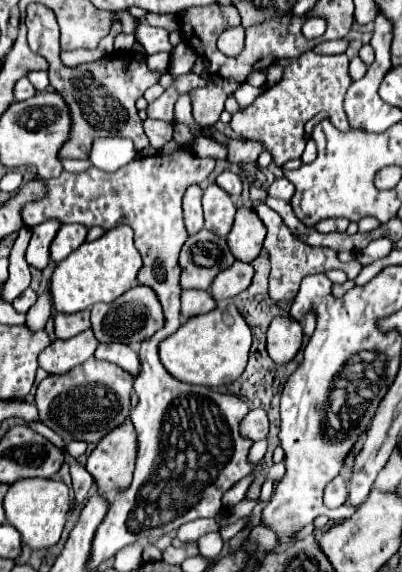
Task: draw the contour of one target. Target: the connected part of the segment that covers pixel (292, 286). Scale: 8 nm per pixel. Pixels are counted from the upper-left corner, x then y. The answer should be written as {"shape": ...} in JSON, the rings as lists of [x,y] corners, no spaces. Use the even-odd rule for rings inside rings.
{"shape":[[[260,203],[256,209],[258,217],[262,219],[262,223],[268,229],[266,241],[264,241],[264,249],[268,253],[270,259],[270,285],[268,285],[268,295],[272,301],[280,303],[280,301],[292,301],[300,289],[300,283],[304,277],[314,275],[314,273],[324,273],[334,269],[342,270],[347,274],[349,280],[354,280],[362,269],[362,265],[356,259],[343,263],[338,259],[338,253],[332,249],[324,249],[324,247],[310,247],[304,241],[300,241],[280,219],[280,215],[272,209],[268,209],[264,203]]]}

